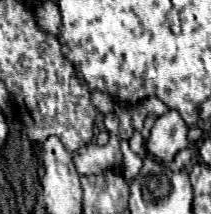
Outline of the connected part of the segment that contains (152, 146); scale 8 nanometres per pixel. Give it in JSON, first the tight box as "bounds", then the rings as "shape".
{"bounds":[147,110,189,162],"shape":[[[169,110],[159,116],[151,128],[147,150],[161,162],[171,162],[177,152],[189,148],[189,126],[183,122],[179,112]]]}

